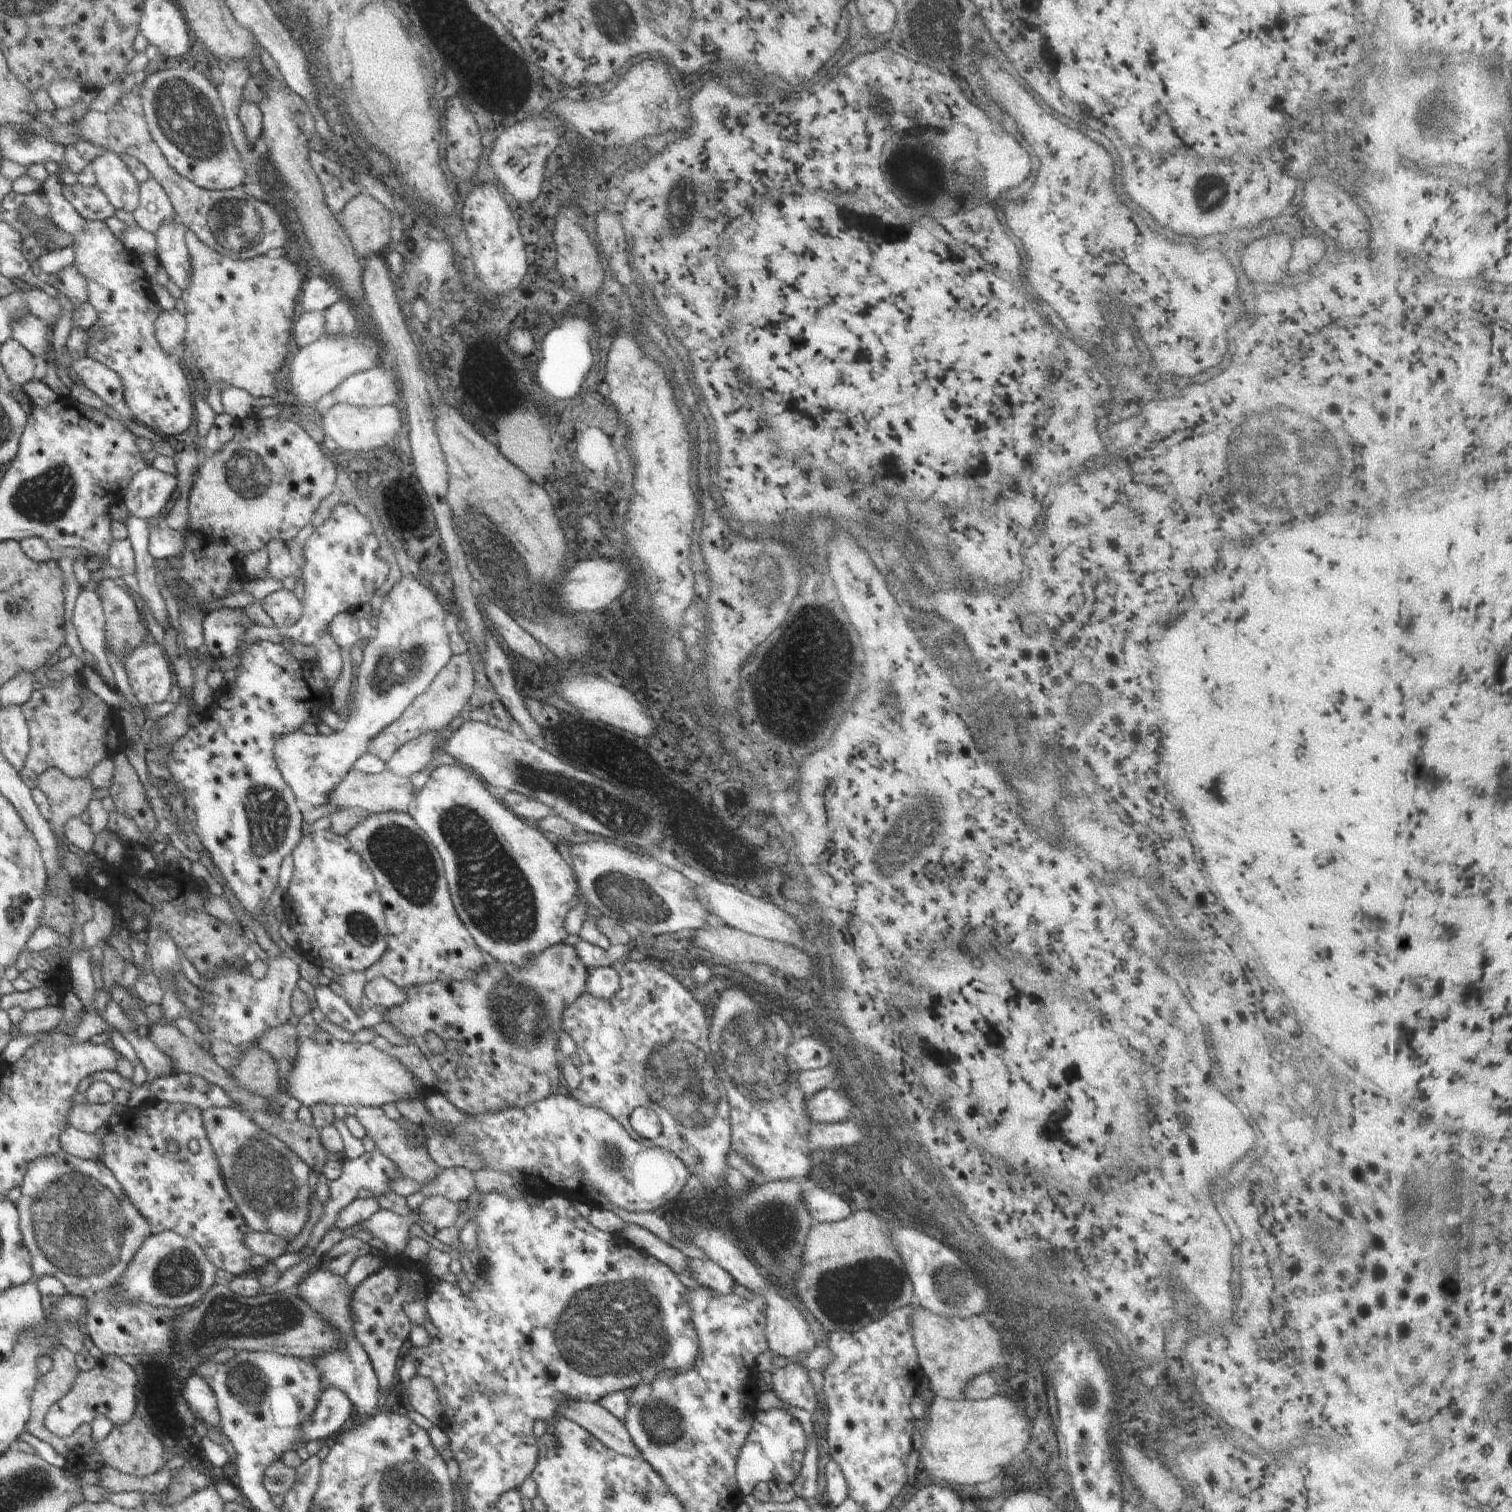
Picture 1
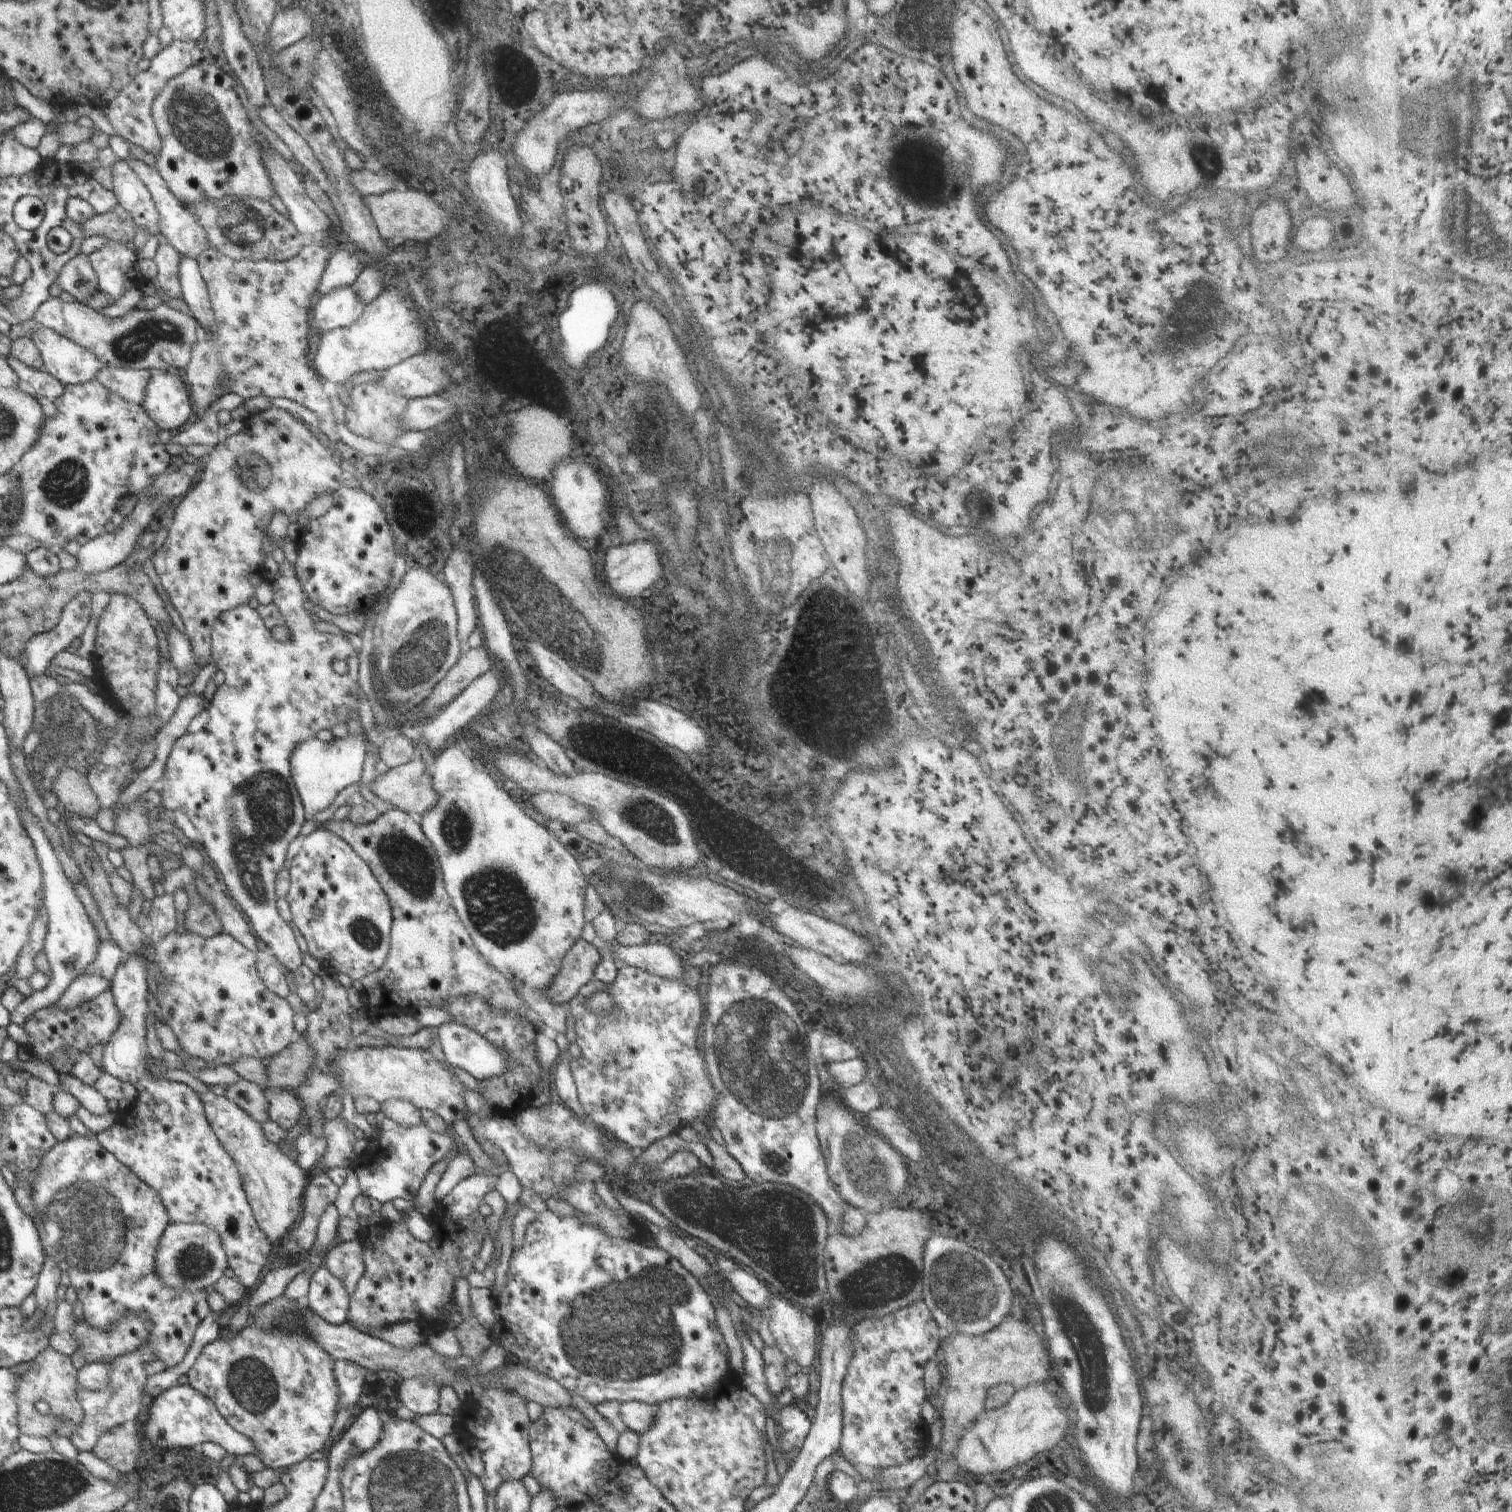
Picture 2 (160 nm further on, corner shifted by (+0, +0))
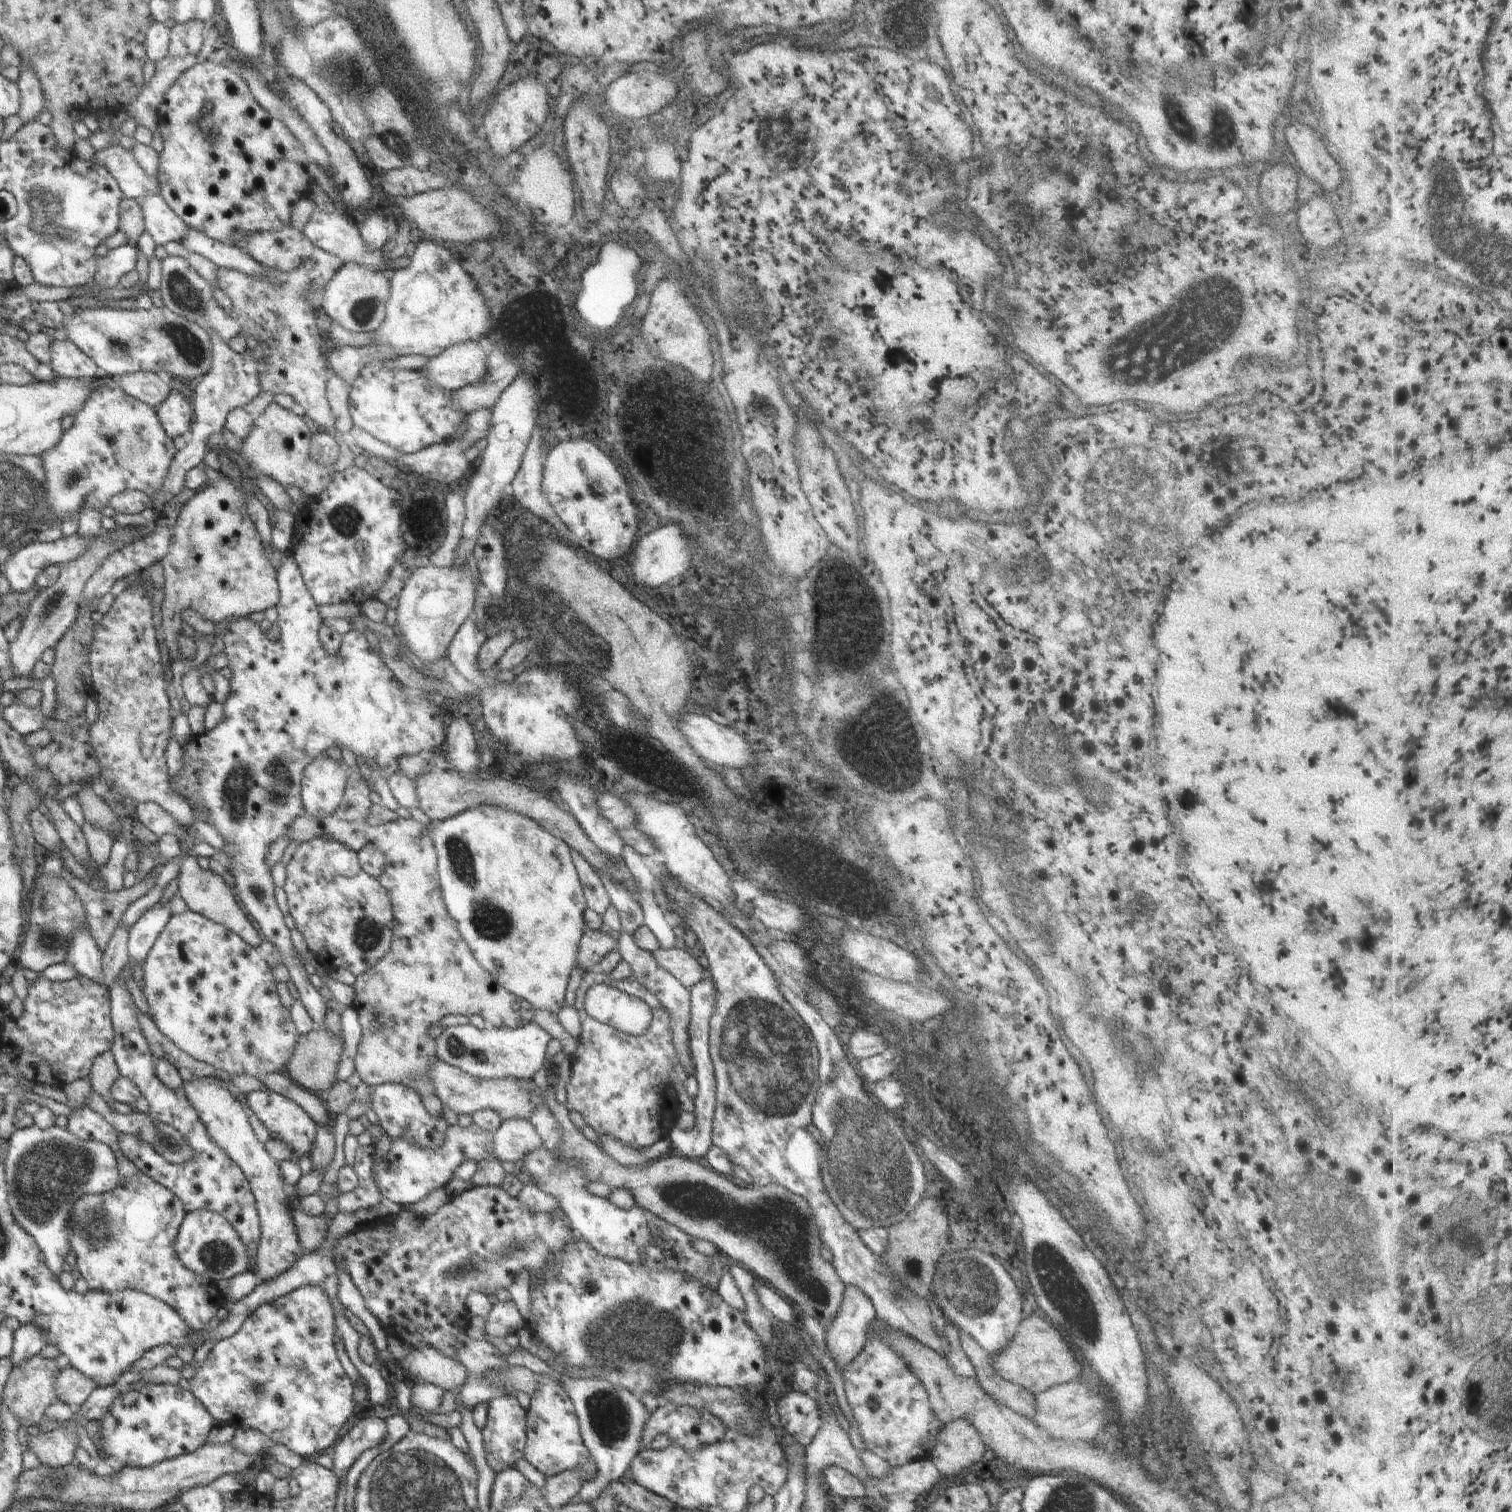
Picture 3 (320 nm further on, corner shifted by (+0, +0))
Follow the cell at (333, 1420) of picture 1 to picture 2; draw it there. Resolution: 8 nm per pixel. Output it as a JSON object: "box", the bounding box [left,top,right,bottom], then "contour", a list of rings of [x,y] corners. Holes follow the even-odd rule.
{"box":[334,1361,365,1411],"contour":[[[336,1361],[334,1375],[339,1389],[338,1411],[365,1401],[362,1393],[365,1373],[360,1364],[351,1361]]]}

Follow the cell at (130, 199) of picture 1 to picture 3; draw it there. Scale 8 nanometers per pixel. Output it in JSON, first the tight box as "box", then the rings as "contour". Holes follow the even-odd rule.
{"box":[137,194,188,247],"contour":[[[149,194],[137,201],[142,210],[145,230],[156,245],[163,247],[167,242],[180,243],[188,232],[188,226],[174,214],[160,195]]]}

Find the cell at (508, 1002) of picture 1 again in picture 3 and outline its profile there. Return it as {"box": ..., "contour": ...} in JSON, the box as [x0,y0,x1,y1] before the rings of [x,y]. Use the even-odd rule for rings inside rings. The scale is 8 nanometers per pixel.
{"box":[576,929,618,972],"contour":[[[587,929],[583,938],[578,944],[578,957],[576,958],[576,969],[584,972],[591,972],[590,968],[602,961],[606,954],[615,952],[618,949],[618,942],[604,932],[596,932]]]}

